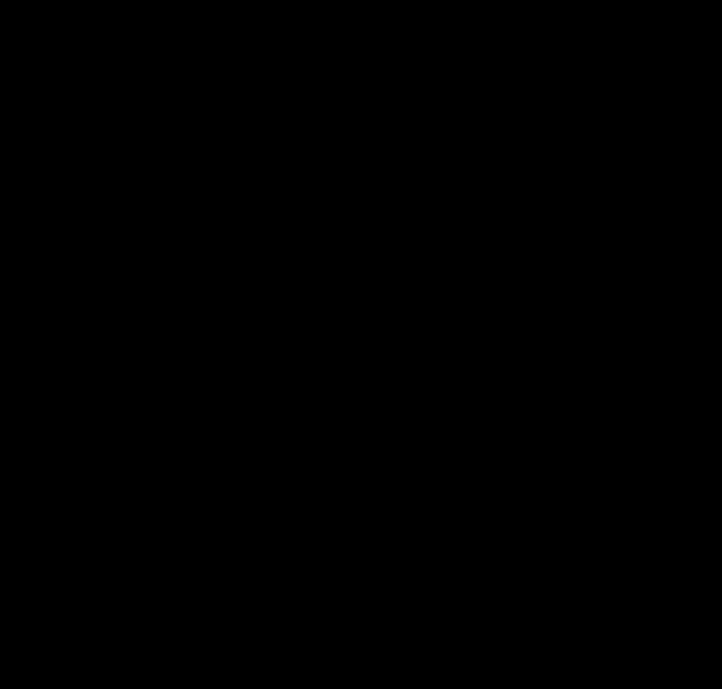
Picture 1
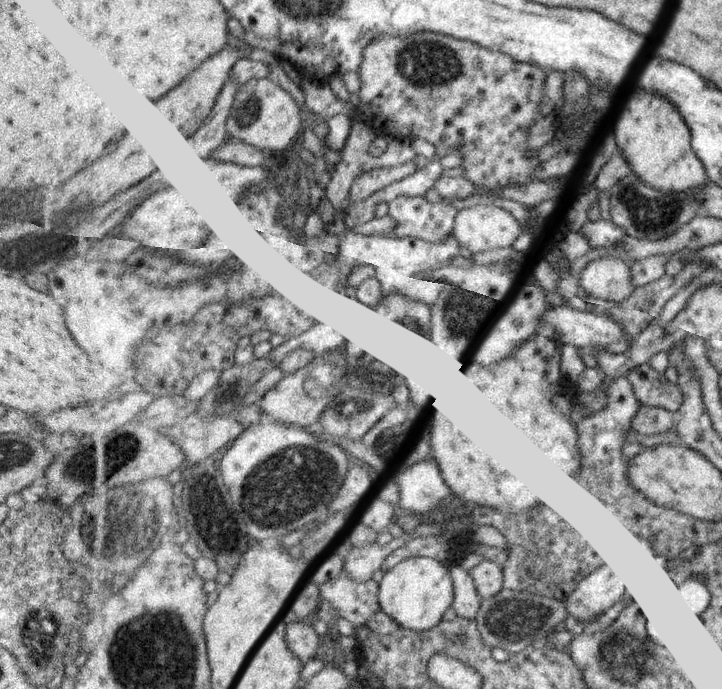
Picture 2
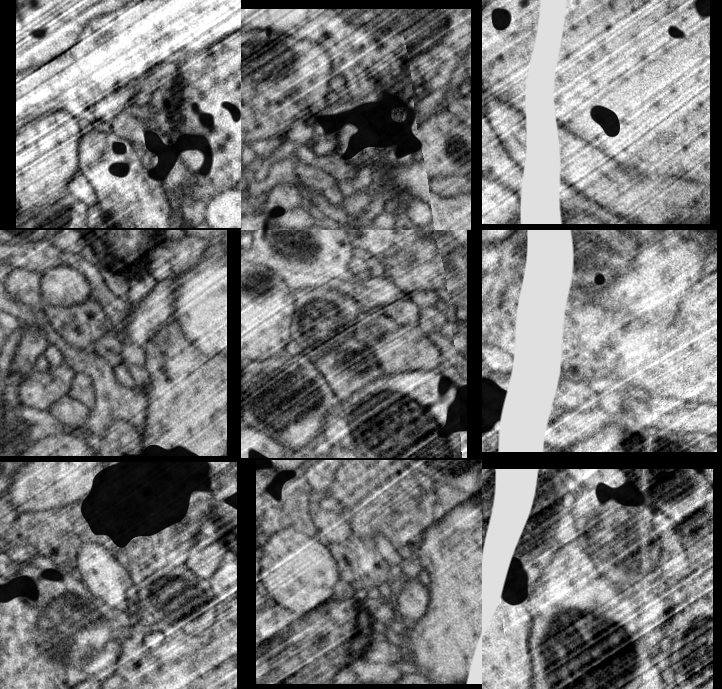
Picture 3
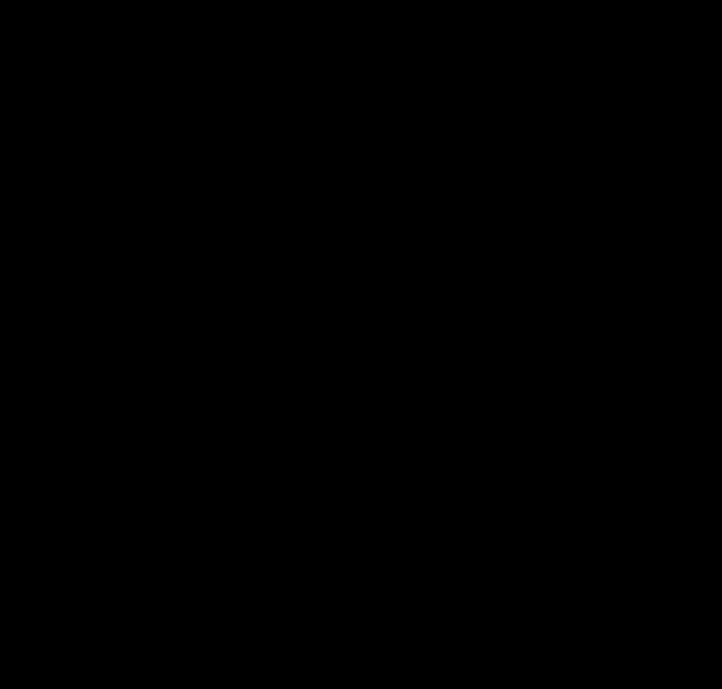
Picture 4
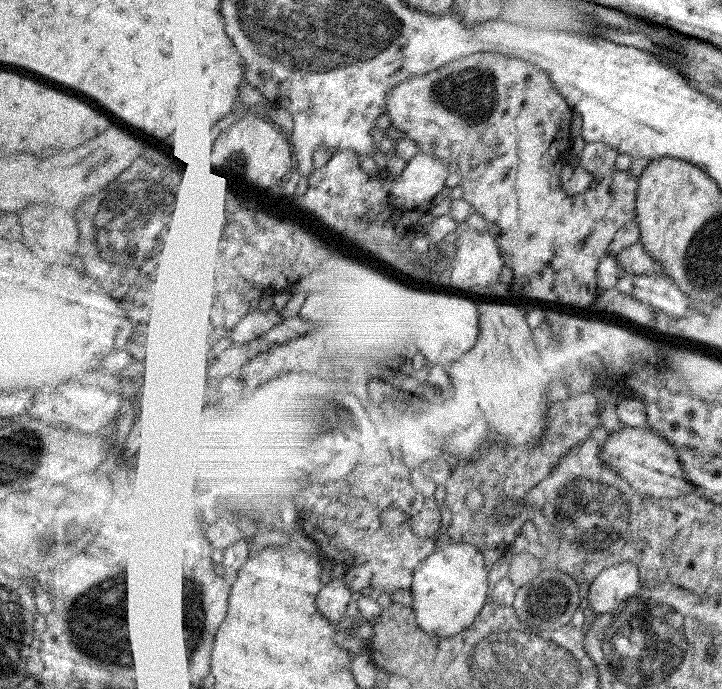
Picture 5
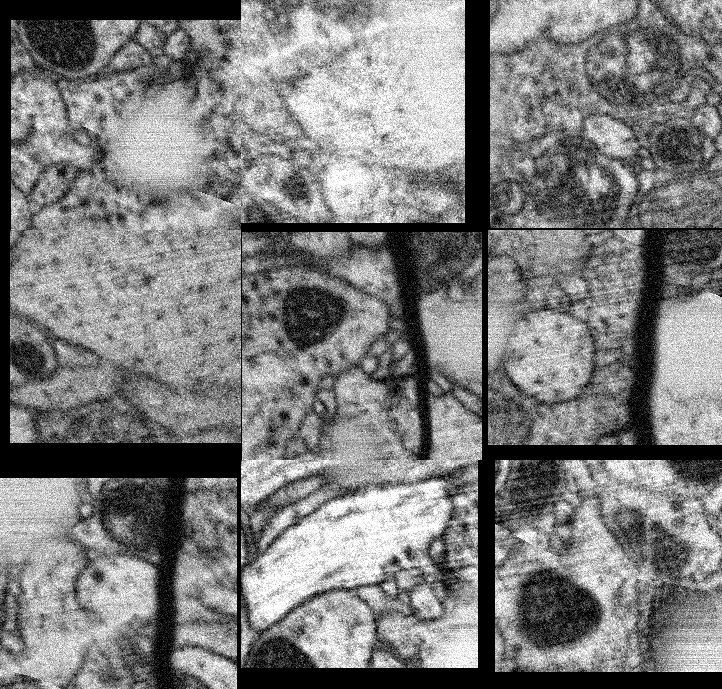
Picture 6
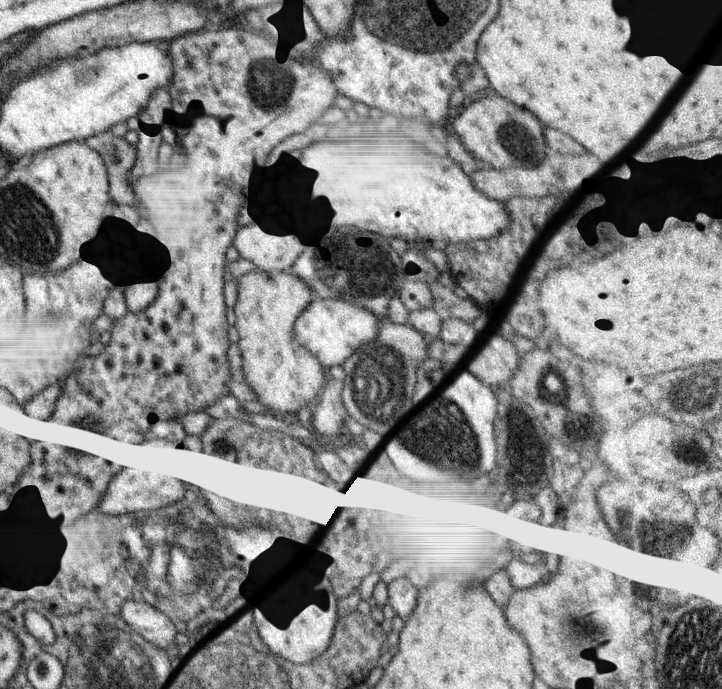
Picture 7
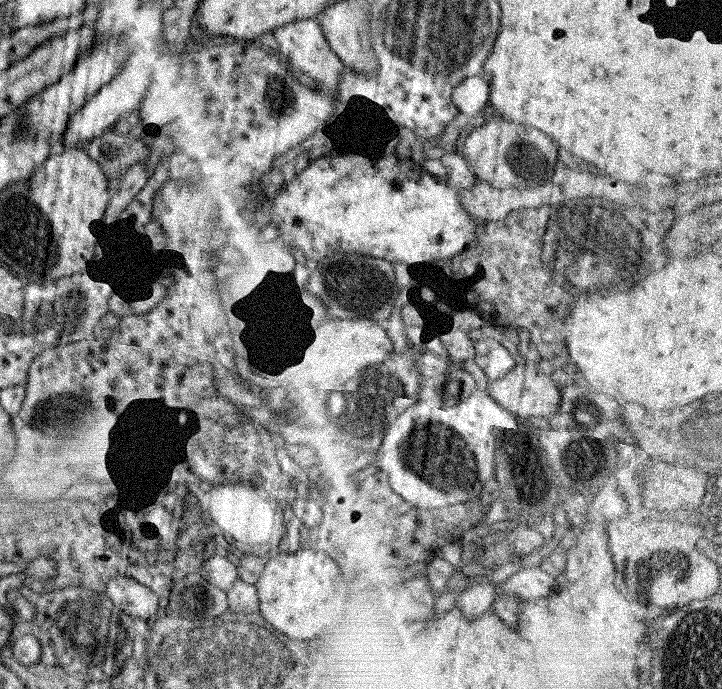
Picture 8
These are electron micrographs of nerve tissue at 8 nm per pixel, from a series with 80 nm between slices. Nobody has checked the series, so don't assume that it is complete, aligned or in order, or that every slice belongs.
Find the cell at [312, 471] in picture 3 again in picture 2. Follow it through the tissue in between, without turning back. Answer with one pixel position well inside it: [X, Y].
[377, 515]

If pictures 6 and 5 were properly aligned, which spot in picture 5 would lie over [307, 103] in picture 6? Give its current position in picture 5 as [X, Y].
[116, 318]

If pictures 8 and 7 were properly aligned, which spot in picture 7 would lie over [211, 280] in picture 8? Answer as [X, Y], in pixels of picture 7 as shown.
[214, 277]

